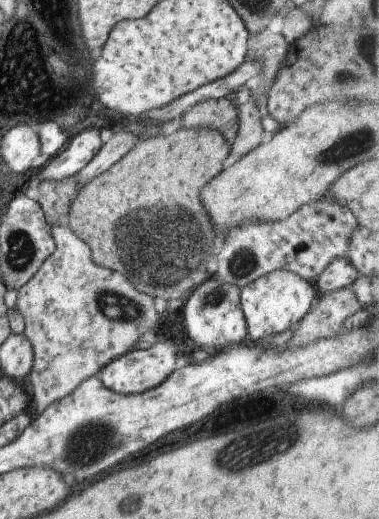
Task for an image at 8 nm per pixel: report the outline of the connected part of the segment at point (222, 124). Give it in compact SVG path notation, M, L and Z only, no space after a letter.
M229 97L196 103L193 109L180 117L181 126L184 128L212 128L220 132L220 136L229 144L238 132L238 114L236 108L229 103Z

